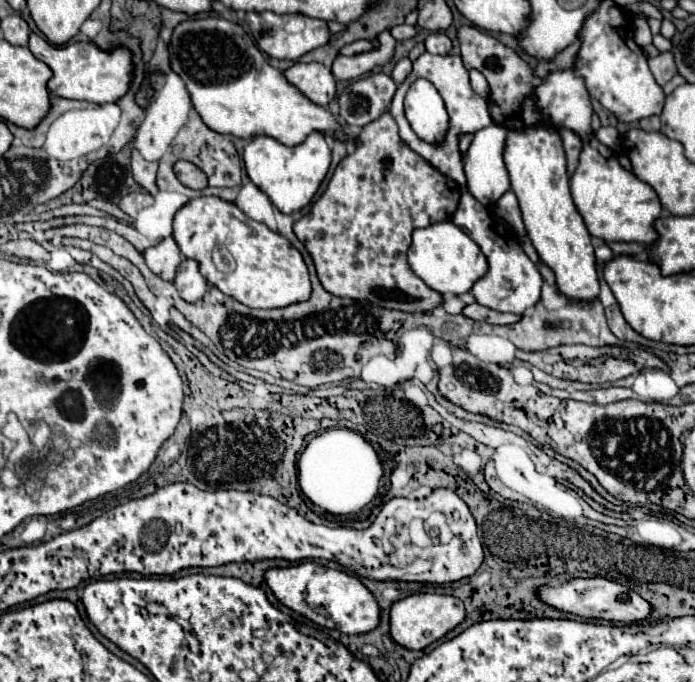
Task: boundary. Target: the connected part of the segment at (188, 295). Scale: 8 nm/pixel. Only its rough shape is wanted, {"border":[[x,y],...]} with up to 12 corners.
{"border":[[184,259],[174,285],[180,297],[196,303],[208,291],[194,259]]}

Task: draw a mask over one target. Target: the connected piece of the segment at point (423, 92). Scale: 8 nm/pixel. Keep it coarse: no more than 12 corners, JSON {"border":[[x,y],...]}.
{"border":[[416,79],[404,109],[414,133],[446,135],[446,109],[436,87]]}

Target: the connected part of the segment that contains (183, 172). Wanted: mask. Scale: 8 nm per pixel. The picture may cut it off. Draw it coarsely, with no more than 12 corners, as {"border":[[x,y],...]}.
{"border":[[178,161],[174,173],[190,189],[208,187],[208,177],[194,163]]}

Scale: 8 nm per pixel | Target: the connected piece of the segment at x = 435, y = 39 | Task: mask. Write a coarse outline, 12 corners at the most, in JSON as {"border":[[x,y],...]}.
{"border":[[432,33],[426,39],[426,50],[446,55],[452,41],[444,33]]}

